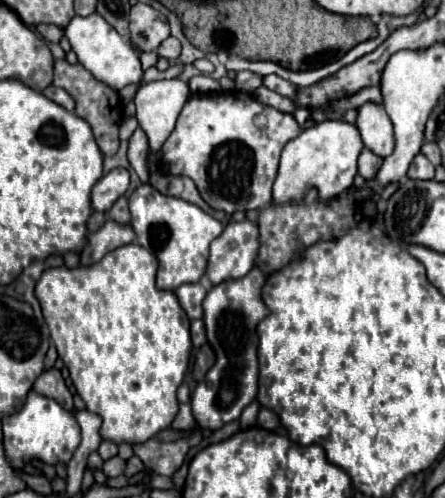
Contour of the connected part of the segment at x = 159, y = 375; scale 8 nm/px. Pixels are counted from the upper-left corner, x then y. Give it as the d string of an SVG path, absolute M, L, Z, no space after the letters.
M132 242L132 244L120 246L120 248L112 250L112 252L108 252L100 262L96 262L92 266L48 268L48 270L42 272L42 276L36 282L36 298L38 298L38 302L42 306L42 314L46 318L48 328L50 328L50 334L52 334L52 340L56 344L58 356L64 360L66 368L70 370L70 378L72 378L72 382L76 386L76 392L82 396L82 400L86 402L88 410L102 418L102 428L100 428L102 438L110 440L114 444L146 442L148 438L152 438L154 434L158 434L166 426L170 426L174 416L178 414L176 390L182 384L184 374L188 370L188 364L190 364L190 348L192 348L192 342L190 342L190 318L186 318L186 312L178 304L178 298L176 298L174 292L164 292L164 290L156 288L156 282L154 282L156 270L158 270L158 260L154 258L154 254L148 252L146 248L142 248L140 244Z

